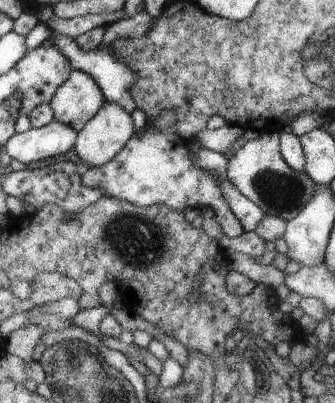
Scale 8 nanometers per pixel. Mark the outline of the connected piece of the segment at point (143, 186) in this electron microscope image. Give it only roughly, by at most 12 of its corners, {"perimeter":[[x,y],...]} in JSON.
{"perimeter":[[173,114],[80,184],[139,207],[214,211],[225,237],[244,231],[214,179],[191,165]]}

